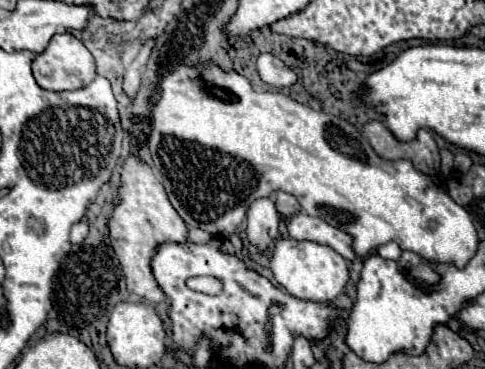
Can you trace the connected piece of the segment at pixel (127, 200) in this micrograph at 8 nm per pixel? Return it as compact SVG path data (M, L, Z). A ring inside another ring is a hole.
M131 156L121 172L121 188L119 188L121 204L115 206L109 218L109 238L113 242L115 254L123 266L123 274L127 280L129 292L149 300L149 302L165 302L167 296L159 290L155 276L151 274L151 258L161 244L167 242L189 242L189 226L179 218L177 210L171 206L167 192L161 182L155 178L151 168Z

